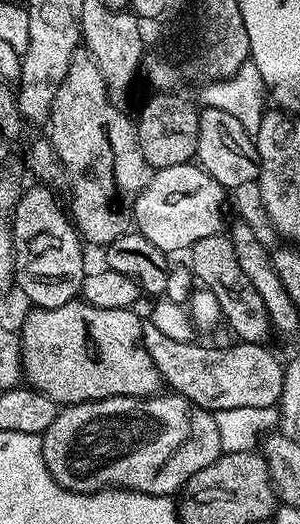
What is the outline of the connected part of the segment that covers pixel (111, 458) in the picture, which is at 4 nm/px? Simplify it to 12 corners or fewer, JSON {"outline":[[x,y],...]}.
{"outline":[[178,394],[68,404],[51,477],[174,497],[223,452]]}

